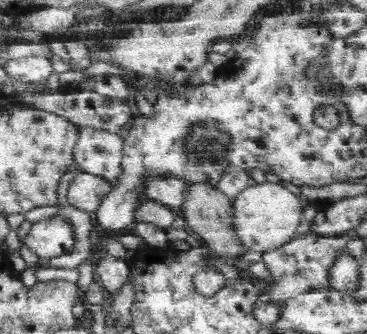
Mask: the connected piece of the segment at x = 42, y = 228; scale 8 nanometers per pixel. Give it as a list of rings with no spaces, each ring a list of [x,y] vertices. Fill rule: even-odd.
[[[57,215],[32,224],[23,245],[37,254],[44,264],[55,257],[71,254],[75,243],[73,226]]]

